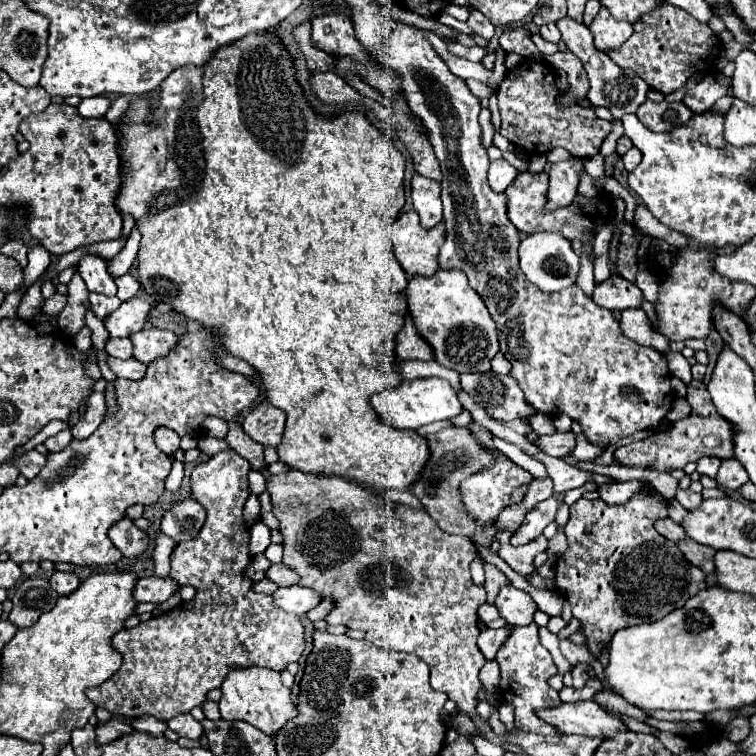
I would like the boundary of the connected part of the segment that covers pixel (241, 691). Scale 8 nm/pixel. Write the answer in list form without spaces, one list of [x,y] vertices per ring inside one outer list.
[[[231,665],[221,685],[221,691],[223,695],[219,701],[219,709],[223,719],[229,719],[229,721],[243,719],[271,737],[279,731],[279,727],[283,727],[283,723],[287,723],[287,719],[291,719],[291,715],[295,715],[295,705],[291,703],[291,697],[289,697],[291,691],[281,685],[279,673],[267,667]]]

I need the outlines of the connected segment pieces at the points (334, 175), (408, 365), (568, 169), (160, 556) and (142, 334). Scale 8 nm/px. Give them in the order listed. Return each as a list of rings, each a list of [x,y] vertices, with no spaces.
[[[267,31],[249,35],[239,43],[219,49],[203,67],[187,65],[175,69],[161,83],[161,105],[151,115],[157,127],[151,127],[149,119],[141,125],[119,127],[119,155],[123,159],[123,195],[119,195],[119,211],[133,213],[143,235],[137,253],[137,275],[145,293],[155,301],[171,305],[183,317],[199,321],[233,357],[243,359],[255,369],[269,403],[287,413],[283,441],[277,445],[279,461],[283,461],[287,467],[299,469],[307,475],[333,475],[345,481],[355,481],[383,501],[387,501],[381,497],[385,489],[409,491],[419,481],[421,471],[431,457],[429,443],[417,431],[399,431],[383,423],[371,407],[371,397],[375,393],[403,381],[397,373],[391,375],[381,371],[381,365],[395,365],[395,349],[389,349],[389,345],[395,341],[399,327],[405,325],[407,315],[403,297],[407,275],[393,255],[389,239],[389,231],[405,205],[405,157],[365,119],[363,113],[345,113],[337,119],[317,117],[295,83],[287,51],[277,39],[269,37]]]
[[[397,361],[399,365],[399,373],[403,375],[403,379],[419,379],[419,377],[443,377],[447,379],[453,389],[459,387],[459,373],[439,365],[437,361],[431,363],[423,363],[423,361]]]
[[[561,161],[561,163],[551,165],[547,211],[555,209],[555,207],[565,207],[567,203],[571,203],[571,199],[575,197],[575,191],[577,191],[581,169],[583,169],[583,165],[579,161],[573,161],[573,163]]]
[[[159,535],[155,541],[155,551],[153,551],[153,561],[155,561],[155,575],[159,577],[169,577],[169,569],[171,569],[171,553],[173,553],[175,541],[167,535]]]
[[[141,329],[135,335],[131,335],[133,341],[133,357],[145,365],[157,361],[161,355],[167,355],[171,347],[177,345],[179,337],[173,331],[165,329]]]

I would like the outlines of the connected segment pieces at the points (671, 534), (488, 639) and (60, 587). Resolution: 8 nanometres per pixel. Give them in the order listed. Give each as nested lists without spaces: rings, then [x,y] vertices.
[[[661,519],[661,521],[657,523],[657,529],[659,529],[659,533],[661,533],[663,537],[667,537],[667,539],[673,541],[673,543],[677,543],[677,541],[681,541],[681,539],[689,539],[689,535],[685,535],[683,527],[681,527],[679,523],[675,523],[673,519]]]
[[[507,627],[481,631],[481,635],[479,635],[479,649],[485,655],[485,659],[495,659],[495,653],[499,651],[499,647],[501,647],[505,637],[507,637]]]
[[[55,571],[49,579],[51,587],[59,593],[59,595],[69,595],[73,593],[79,585],[81,585],[81,579],[75,575],[75,573],[61,573],[61,571]]]

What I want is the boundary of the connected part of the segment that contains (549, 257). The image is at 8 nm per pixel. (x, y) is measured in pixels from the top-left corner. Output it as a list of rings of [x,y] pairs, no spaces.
[[[543,231],[543,233],[531,233],[521,241],[519,247],[519,265],[525,277],[537,285],[545,293],[555,293],[565,287],[571,287],[575,283],[577,271],[579,271],[579,257],[575,255],[571,241],[567,241],[559,233]]]

